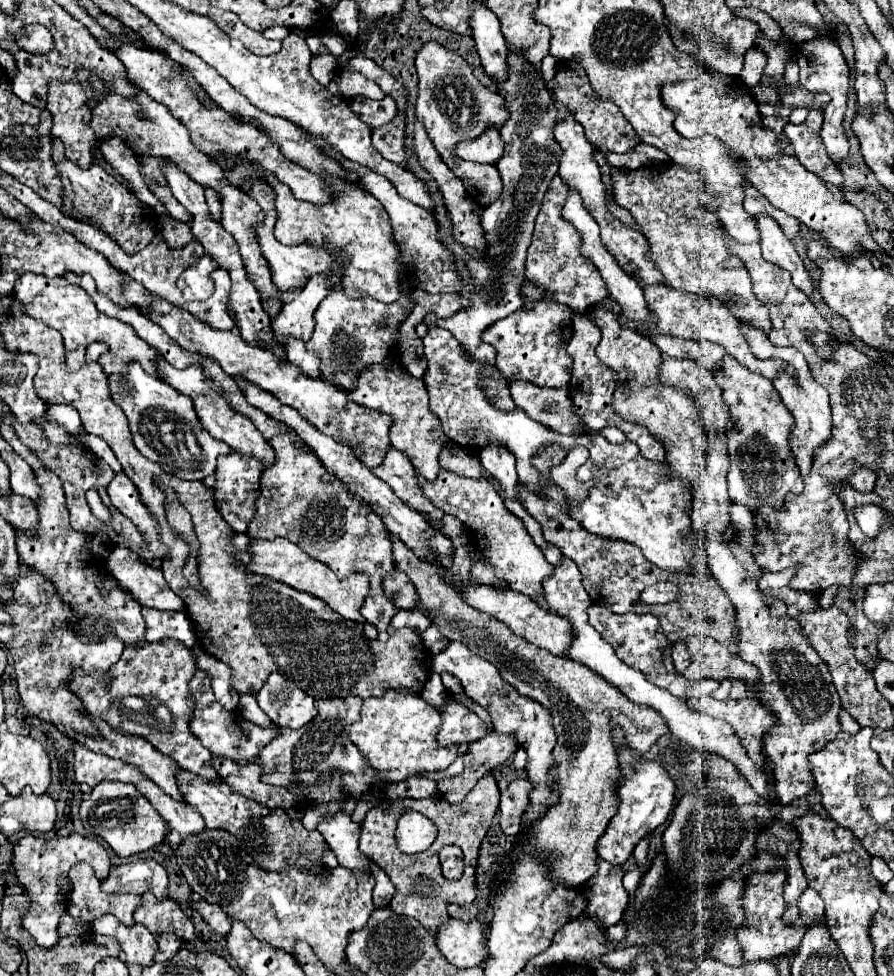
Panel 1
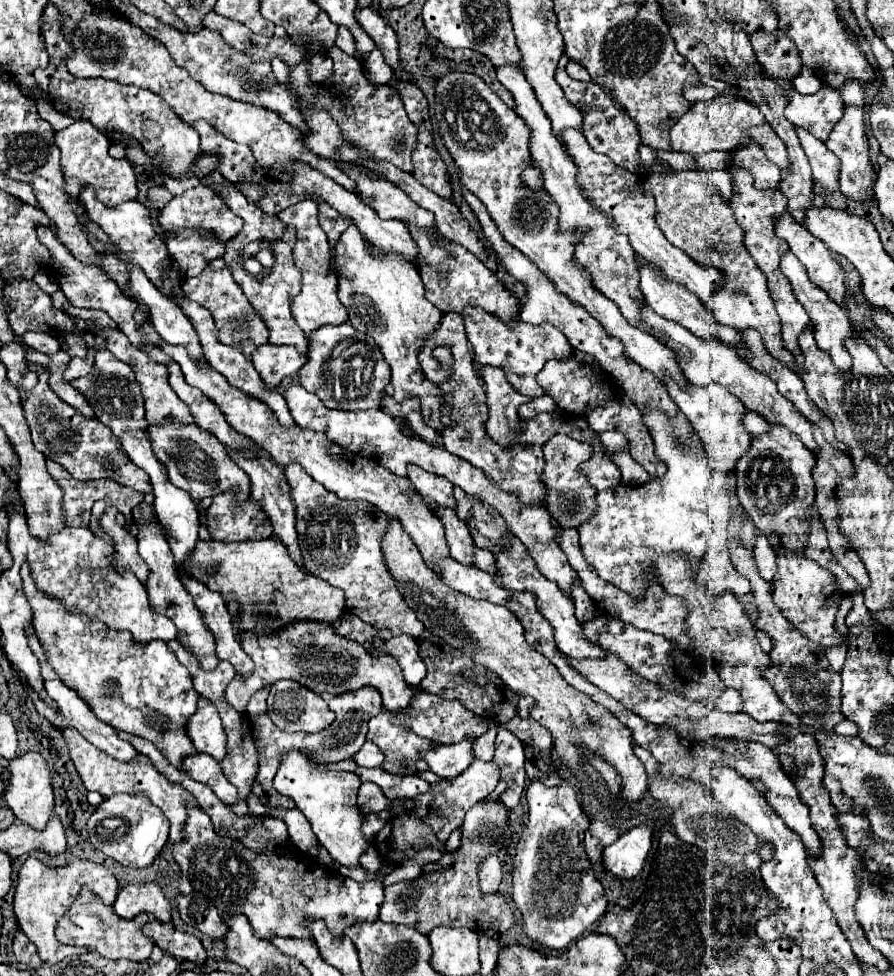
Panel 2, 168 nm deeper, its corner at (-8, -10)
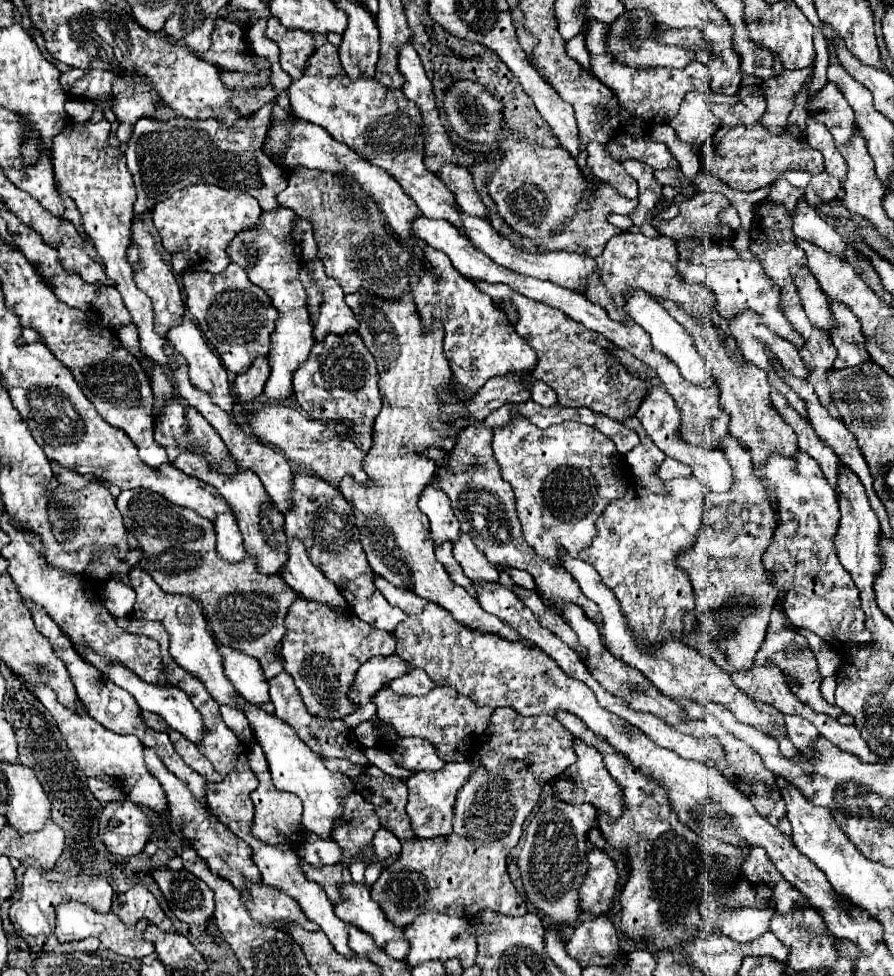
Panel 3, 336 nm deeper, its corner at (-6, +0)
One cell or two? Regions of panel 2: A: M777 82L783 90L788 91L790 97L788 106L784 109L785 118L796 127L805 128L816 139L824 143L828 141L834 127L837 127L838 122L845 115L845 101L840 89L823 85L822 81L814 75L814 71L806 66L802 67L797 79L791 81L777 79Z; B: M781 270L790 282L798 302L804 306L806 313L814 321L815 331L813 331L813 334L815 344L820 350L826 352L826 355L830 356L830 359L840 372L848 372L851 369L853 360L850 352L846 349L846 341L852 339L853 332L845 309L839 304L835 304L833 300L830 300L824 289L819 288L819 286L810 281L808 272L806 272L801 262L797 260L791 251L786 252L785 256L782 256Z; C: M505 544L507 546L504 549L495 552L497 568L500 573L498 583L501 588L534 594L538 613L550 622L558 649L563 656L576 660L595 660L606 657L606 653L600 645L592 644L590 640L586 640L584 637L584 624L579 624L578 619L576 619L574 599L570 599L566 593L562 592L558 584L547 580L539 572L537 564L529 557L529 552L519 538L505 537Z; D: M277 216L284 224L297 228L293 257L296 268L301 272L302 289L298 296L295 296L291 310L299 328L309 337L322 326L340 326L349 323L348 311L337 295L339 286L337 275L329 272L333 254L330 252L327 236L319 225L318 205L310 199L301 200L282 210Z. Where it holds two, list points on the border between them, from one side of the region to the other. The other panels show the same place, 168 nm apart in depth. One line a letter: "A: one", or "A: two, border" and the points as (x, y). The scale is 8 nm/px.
A: two, border (791, 81), (792, 87), (802, 94), (814, 93), (823, 85)
B: one
C: one
D: one

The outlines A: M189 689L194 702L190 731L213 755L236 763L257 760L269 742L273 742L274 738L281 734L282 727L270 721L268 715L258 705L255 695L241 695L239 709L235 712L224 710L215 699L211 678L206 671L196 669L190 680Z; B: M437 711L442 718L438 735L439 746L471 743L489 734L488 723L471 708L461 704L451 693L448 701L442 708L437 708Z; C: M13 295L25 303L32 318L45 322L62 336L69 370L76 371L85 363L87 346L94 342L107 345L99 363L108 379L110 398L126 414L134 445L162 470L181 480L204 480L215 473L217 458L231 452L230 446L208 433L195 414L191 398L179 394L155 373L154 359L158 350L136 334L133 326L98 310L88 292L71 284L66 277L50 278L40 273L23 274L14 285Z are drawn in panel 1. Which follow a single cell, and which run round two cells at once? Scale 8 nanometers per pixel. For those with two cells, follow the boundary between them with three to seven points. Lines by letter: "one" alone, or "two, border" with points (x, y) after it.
A: two, border (237, 710), (259, 725), (267, 726), (271, 722)
B: one
C: two, border (107, 375), (109, 373), (125, 372), (126, 365), (134, 360), (148, 373), (158, 377)

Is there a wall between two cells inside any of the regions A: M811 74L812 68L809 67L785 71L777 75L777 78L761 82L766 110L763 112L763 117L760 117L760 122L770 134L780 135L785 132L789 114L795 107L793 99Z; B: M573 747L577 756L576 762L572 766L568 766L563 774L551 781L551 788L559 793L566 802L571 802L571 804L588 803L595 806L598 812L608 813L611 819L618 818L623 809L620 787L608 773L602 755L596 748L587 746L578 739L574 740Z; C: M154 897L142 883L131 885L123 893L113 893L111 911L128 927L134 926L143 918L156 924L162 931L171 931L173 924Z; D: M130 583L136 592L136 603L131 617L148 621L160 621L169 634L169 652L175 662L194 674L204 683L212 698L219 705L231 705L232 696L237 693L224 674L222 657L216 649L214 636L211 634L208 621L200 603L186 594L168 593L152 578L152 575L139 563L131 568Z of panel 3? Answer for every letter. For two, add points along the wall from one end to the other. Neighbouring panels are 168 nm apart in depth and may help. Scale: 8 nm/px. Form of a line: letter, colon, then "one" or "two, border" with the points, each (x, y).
A: one
B: one
C: one
D: one

